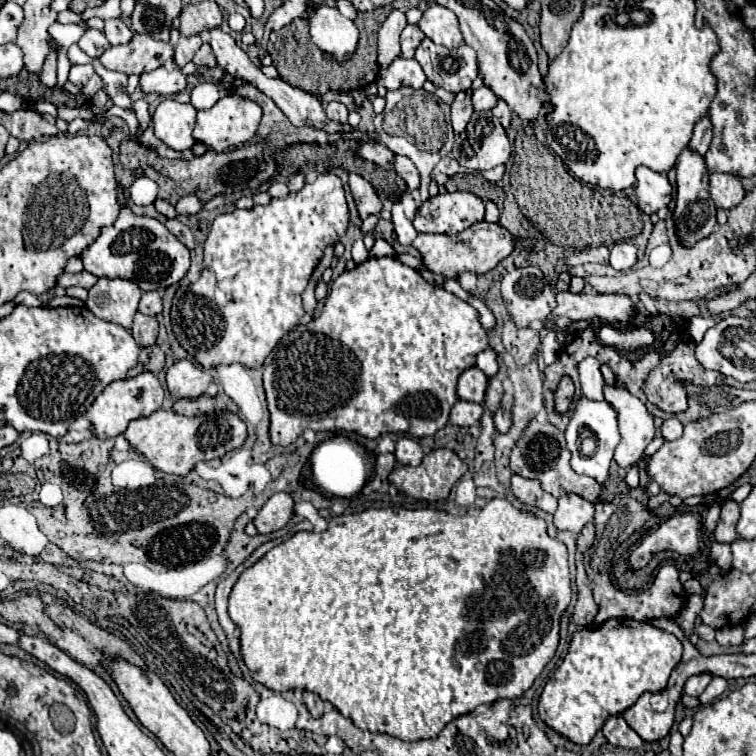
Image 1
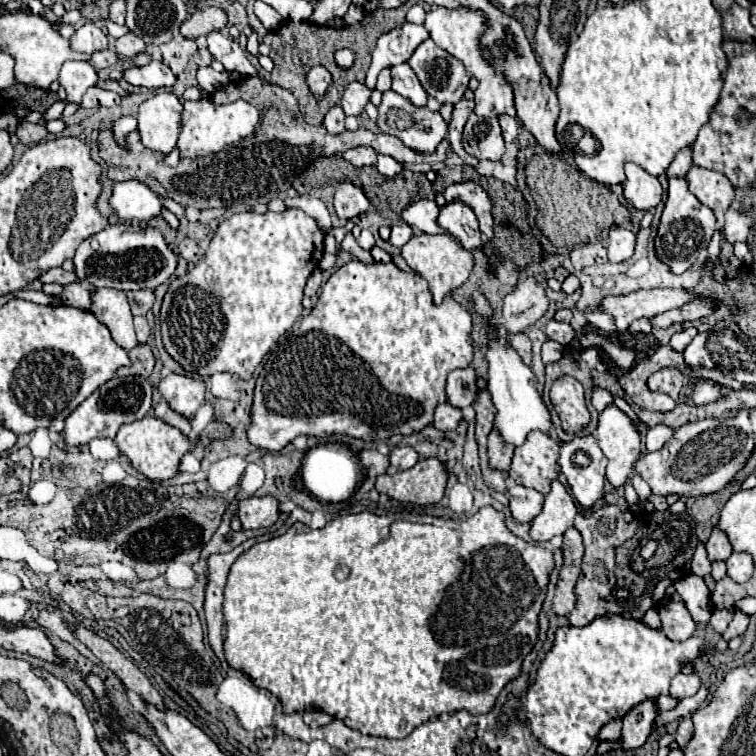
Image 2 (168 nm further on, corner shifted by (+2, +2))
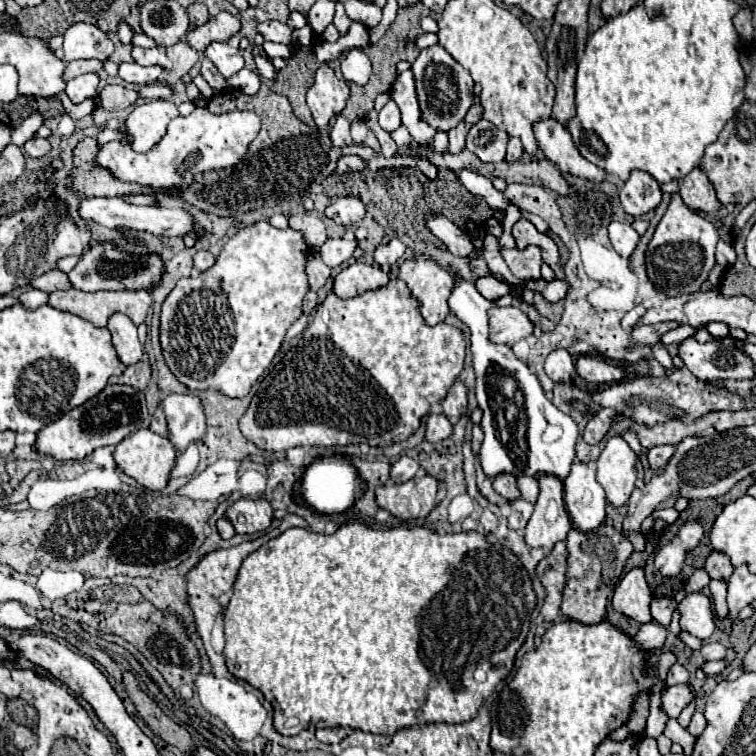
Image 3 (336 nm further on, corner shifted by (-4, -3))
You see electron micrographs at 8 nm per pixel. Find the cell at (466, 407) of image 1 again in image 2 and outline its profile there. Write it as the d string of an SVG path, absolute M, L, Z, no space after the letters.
M443 403L443 405L437 405L437 409L435 409L433 427L439 431L453 431L453 429L457 429L461 419L463 417L461 417L461 411L457 407Z

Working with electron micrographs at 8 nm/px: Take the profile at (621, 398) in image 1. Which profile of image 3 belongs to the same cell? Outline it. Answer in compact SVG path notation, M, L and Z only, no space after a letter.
M623 436L607 440L605 450L597 460L597 482L605 488L607 500L613 506L627 504L637 480L637 454L629 448Z

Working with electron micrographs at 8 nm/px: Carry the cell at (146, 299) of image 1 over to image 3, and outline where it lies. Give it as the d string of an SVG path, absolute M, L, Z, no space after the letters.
M77 288L71 290L57 290L49 294L49 306L63 310L63 312L71 312L75 316L81 316L85 320L89 320L95 326L105 326L107 318L113 312L123 312L127 314L135 326L139 326L145 316L147 310L151 306L151 294L147 290L139 290L139 292L83 292Z

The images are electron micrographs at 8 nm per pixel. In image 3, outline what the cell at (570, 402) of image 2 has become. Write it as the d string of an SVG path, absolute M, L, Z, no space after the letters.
M685 366L683 368L673 368L671 374L665 374L663 378L653 378L653 376L639 376L633 380L623 380L607 390L595 392L595 402L601 404L601 410L589 418L583 440L587 444L597 444L609 430L611 420L615 414L625 414L635 418L637 422L643 422L645 426L653 426L659 422L667 422L669 418L683 418L685 422L695 420L701 414L707 414L711 410L741 410L747 406L745 398L723 390L713 390L711 384L695 378Z

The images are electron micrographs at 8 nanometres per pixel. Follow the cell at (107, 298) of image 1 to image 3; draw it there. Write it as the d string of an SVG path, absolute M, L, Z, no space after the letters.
M115 312L107 322L109 332L113 334L113 346L123 364L135 364L143 356L143 344L137 338L137 326L121 312Z

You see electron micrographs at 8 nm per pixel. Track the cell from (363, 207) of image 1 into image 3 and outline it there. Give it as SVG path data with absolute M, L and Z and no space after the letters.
M355 196L337 198L331 206L325 208L325 216L329 216L331 220L343 226L351 226L363 220L365 214L367 214L367 206L361 202L361 198L355 198Z

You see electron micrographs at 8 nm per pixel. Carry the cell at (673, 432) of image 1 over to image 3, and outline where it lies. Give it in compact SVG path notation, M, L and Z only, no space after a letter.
M673 444L653 446L653 448L647 452L647 454L649 454L649 466L651 466L653 470L663 468L663 466L669 462L669 458L673 456L673 452L675 452L675 446L673 446Z

